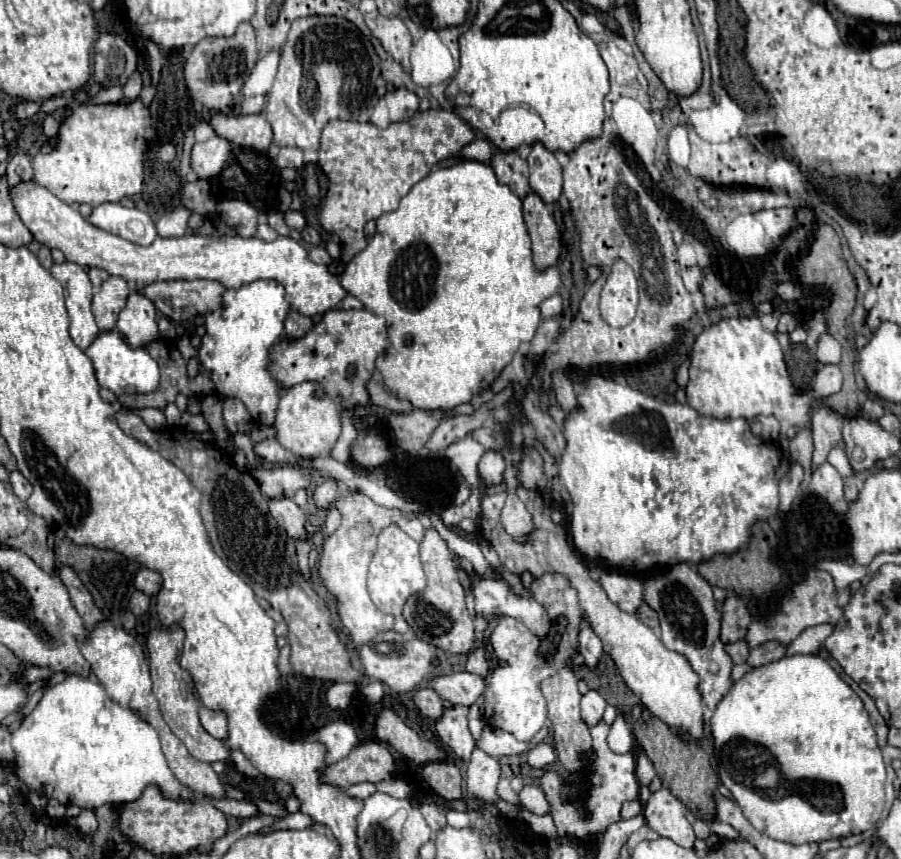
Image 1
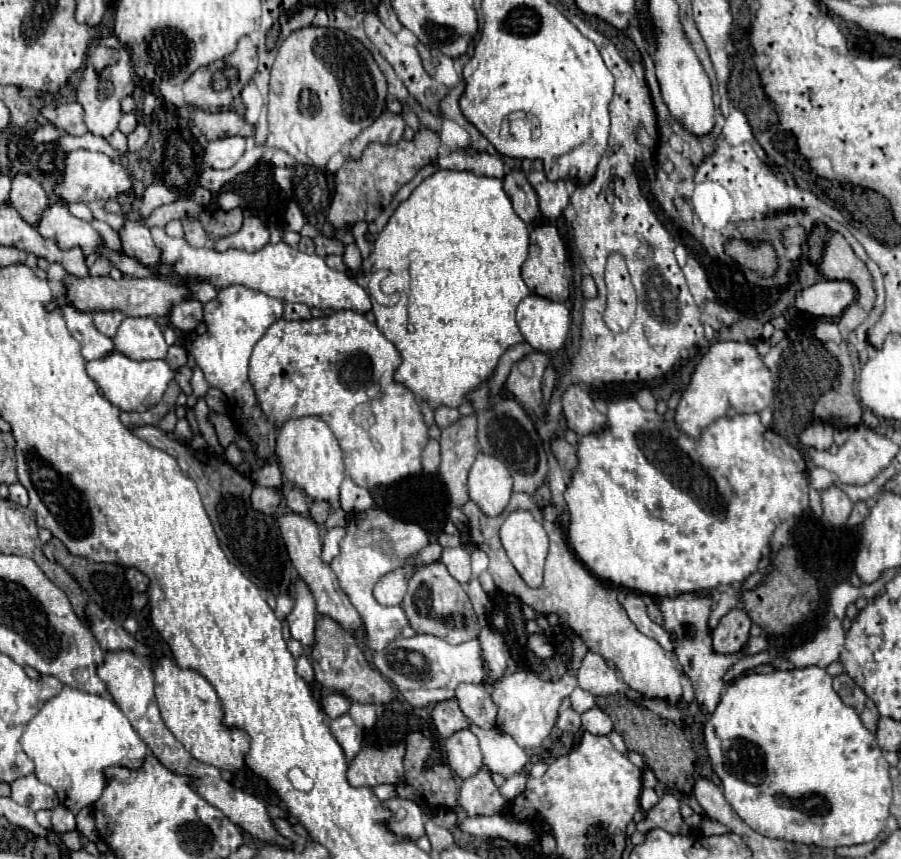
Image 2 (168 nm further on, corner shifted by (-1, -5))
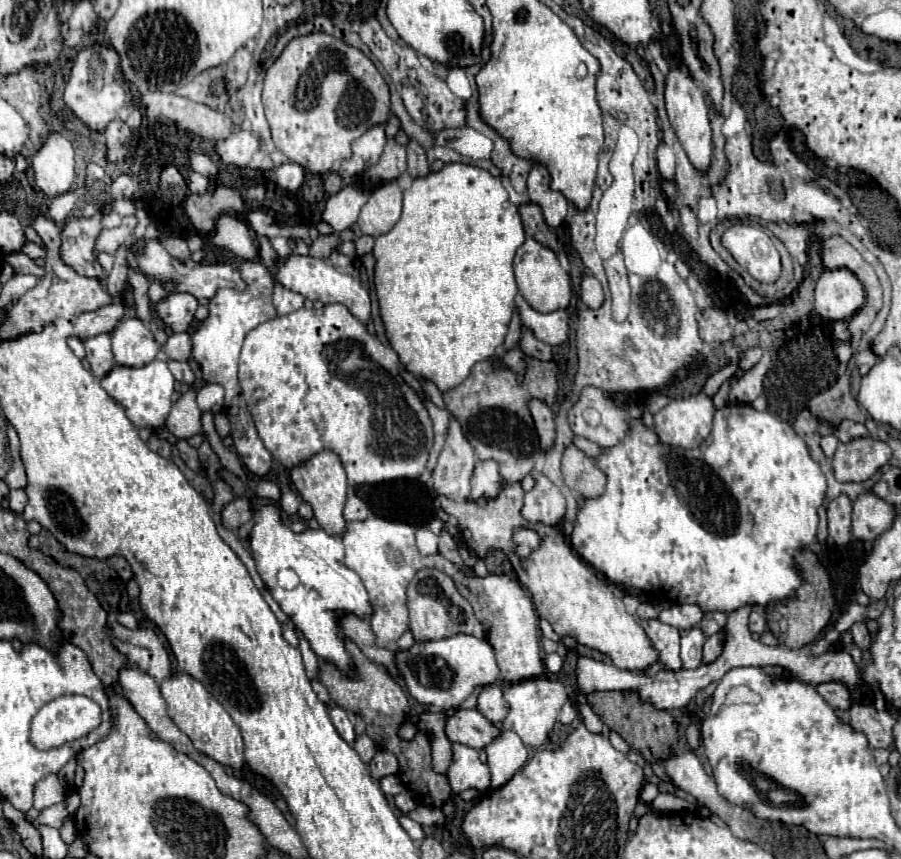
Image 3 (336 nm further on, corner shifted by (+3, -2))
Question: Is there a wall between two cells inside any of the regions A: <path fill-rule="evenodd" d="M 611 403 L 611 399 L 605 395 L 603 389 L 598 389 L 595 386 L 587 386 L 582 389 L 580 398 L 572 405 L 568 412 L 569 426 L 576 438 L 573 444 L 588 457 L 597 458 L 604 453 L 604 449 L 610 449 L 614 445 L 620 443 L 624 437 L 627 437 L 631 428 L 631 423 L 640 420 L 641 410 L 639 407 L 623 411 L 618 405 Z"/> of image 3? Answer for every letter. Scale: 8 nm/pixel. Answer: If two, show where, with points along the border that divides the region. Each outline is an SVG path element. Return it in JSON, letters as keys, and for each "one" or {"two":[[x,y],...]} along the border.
{"A":{"two":[[576,436],[584,436],[589,440],[597,442],[604,448]]}}

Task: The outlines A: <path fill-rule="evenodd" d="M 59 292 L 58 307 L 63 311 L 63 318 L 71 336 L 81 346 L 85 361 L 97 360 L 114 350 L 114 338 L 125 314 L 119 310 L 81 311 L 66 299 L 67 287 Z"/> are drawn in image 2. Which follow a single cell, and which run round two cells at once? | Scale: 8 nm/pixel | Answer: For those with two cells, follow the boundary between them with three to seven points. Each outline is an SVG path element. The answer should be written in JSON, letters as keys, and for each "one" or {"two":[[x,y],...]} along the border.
{"A":{"two":[[94,311],[92,314],[94,325],[111,338]]}}

